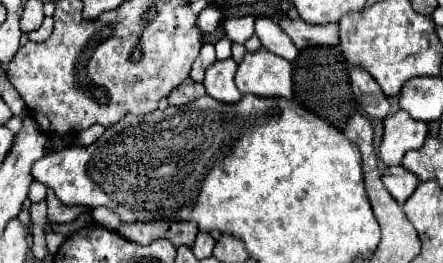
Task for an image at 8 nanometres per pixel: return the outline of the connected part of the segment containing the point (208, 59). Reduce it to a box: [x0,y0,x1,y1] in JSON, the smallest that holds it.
[190,44,216,82]

